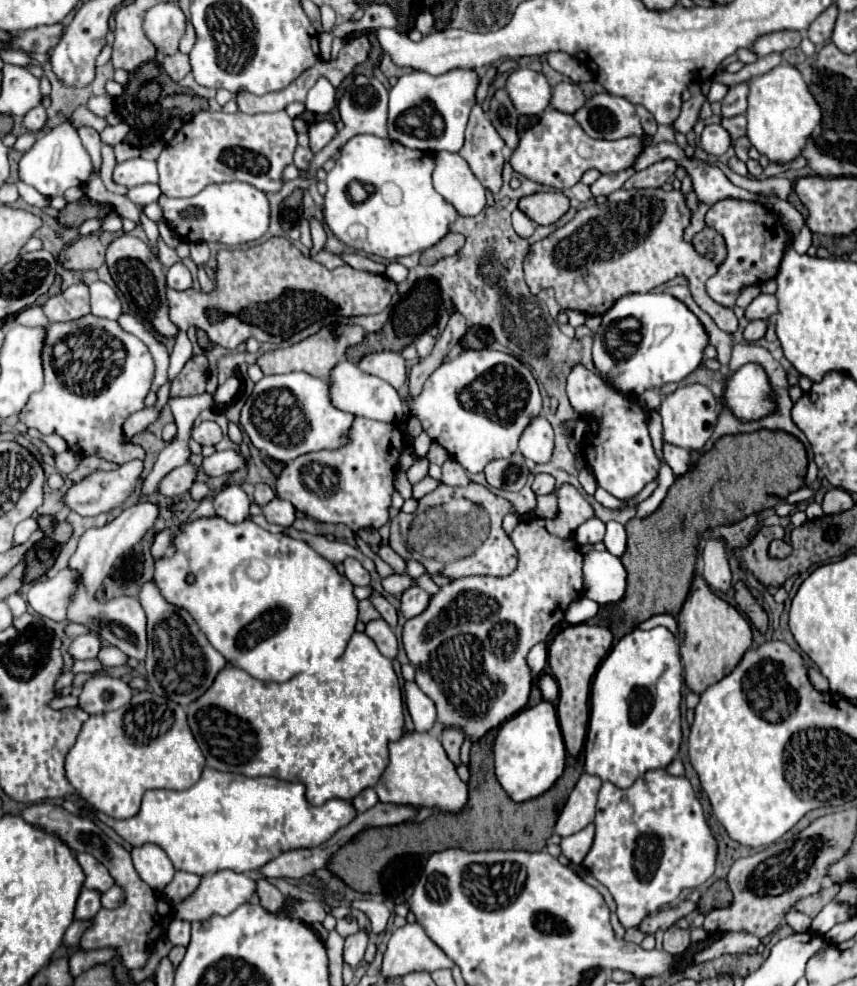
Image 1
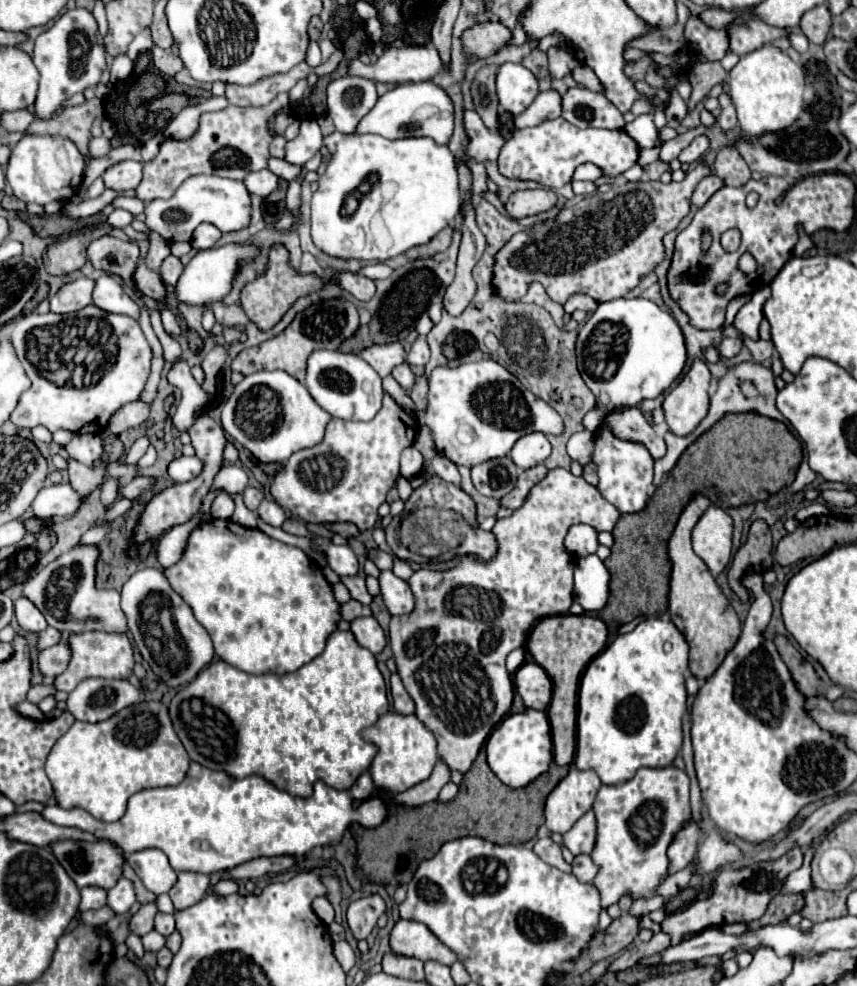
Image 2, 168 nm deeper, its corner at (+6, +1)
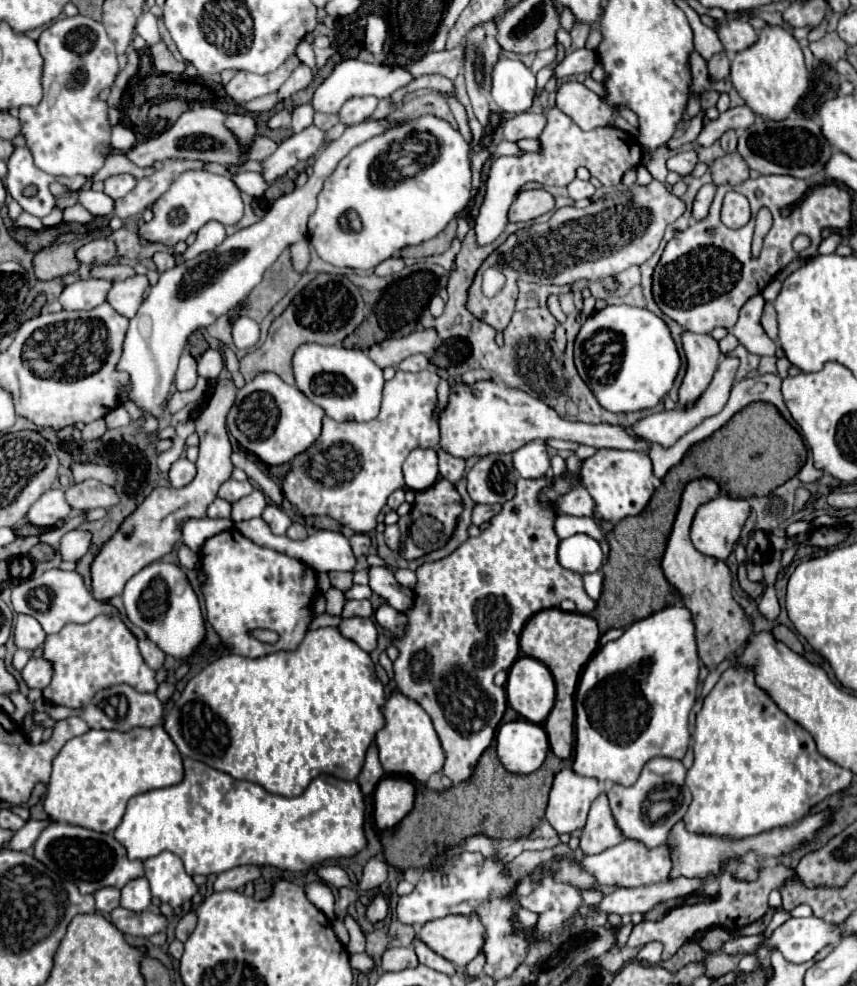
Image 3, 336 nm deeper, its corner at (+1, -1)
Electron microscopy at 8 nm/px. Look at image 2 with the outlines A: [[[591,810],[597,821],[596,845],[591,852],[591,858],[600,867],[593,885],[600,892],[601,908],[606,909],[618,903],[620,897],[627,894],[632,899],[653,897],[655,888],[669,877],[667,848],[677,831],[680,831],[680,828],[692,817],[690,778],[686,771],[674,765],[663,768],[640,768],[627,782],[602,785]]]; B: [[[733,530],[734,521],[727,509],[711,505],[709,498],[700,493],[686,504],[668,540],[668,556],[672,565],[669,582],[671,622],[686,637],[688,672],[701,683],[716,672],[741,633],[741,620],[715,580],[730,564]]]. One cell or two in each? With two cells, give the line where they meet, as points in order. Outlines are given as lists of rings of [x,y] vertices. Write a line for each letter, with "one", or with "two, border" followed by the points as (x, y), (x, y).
A: one
B: two, border (711, 505), (699, 516), (690, 530), (690, 543), (693, 551), (715, 576)

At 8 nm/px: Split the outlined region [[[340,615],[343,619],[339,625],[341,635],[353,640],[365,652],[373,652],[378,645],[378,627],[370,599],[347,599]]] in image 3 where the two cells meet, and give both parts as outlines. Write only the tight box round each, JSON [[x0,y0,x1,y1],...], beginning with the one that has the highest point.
[[340,599,374,619],[339,617,378,653]]

